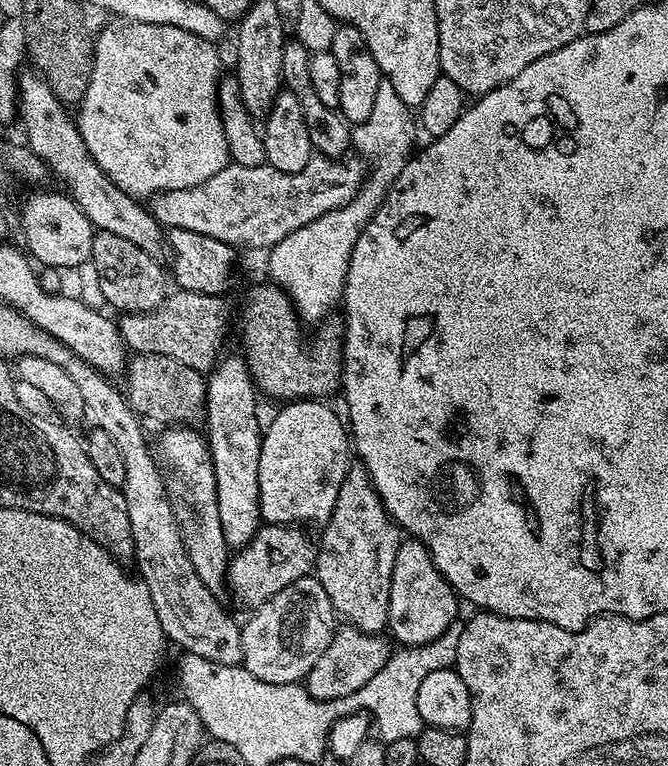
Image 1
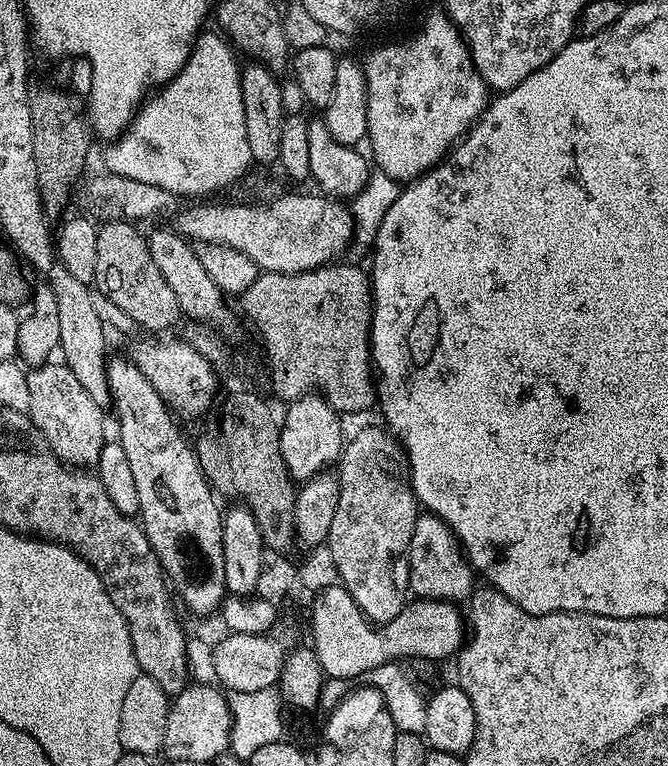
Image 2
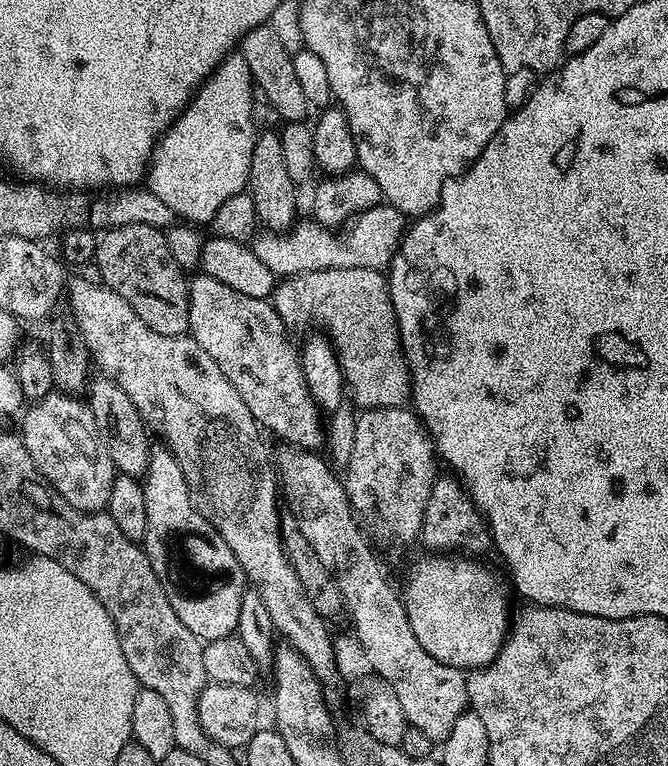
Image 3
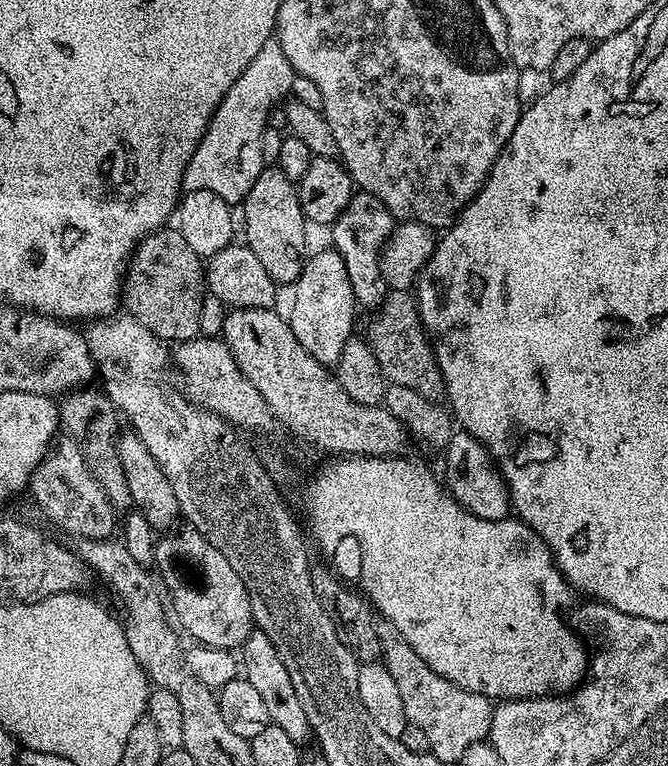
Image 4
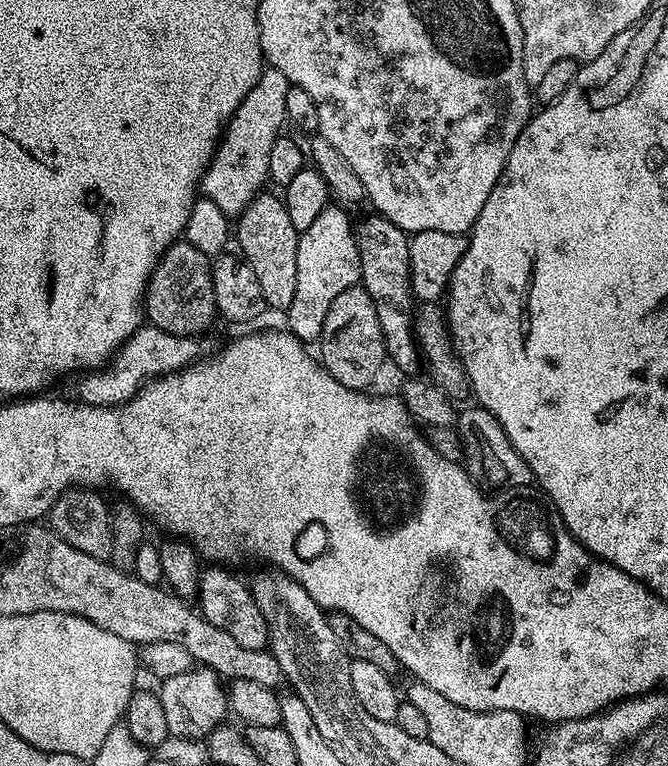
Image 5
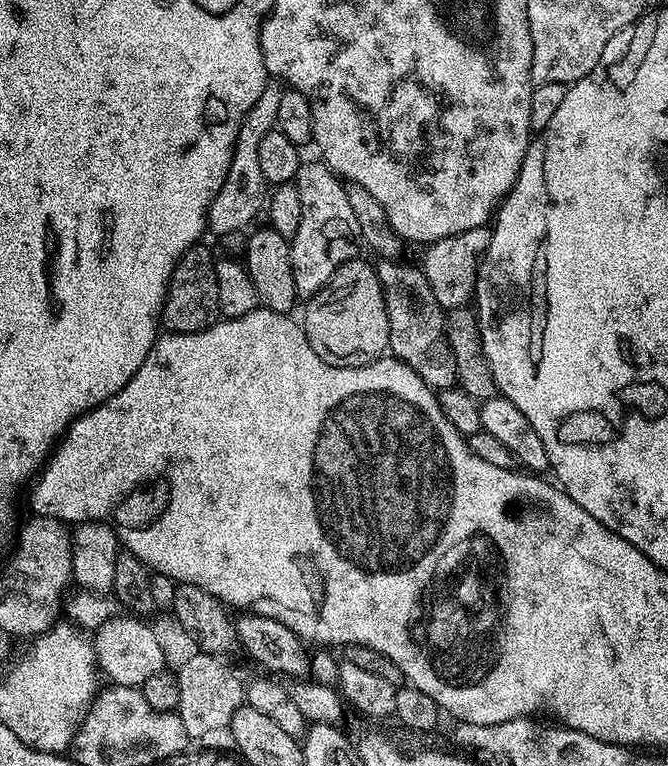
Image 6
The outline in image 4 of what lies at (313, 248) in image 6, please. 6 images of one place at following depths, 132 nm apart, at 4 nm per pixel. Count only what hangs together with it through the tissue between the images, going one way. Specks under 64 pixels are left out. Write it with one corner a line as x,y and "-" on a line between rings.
335,250
327,251
318,253
313,260
312,257
305,259
300,275
294,281
296,297
292,300
292,309
286,312
286,319
306,354
318,358
318,362
335,366
343,346
354,336
352,319
356,316
358,305
342,258

